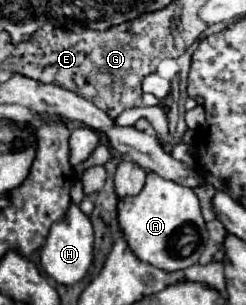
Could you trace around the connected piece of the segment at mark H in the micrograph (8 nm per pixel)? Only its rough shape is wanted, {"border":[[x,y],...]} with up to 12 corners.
{"border":[[78,206],[50,228],[40,266],[76,284],[92,264],[94,228]]}

